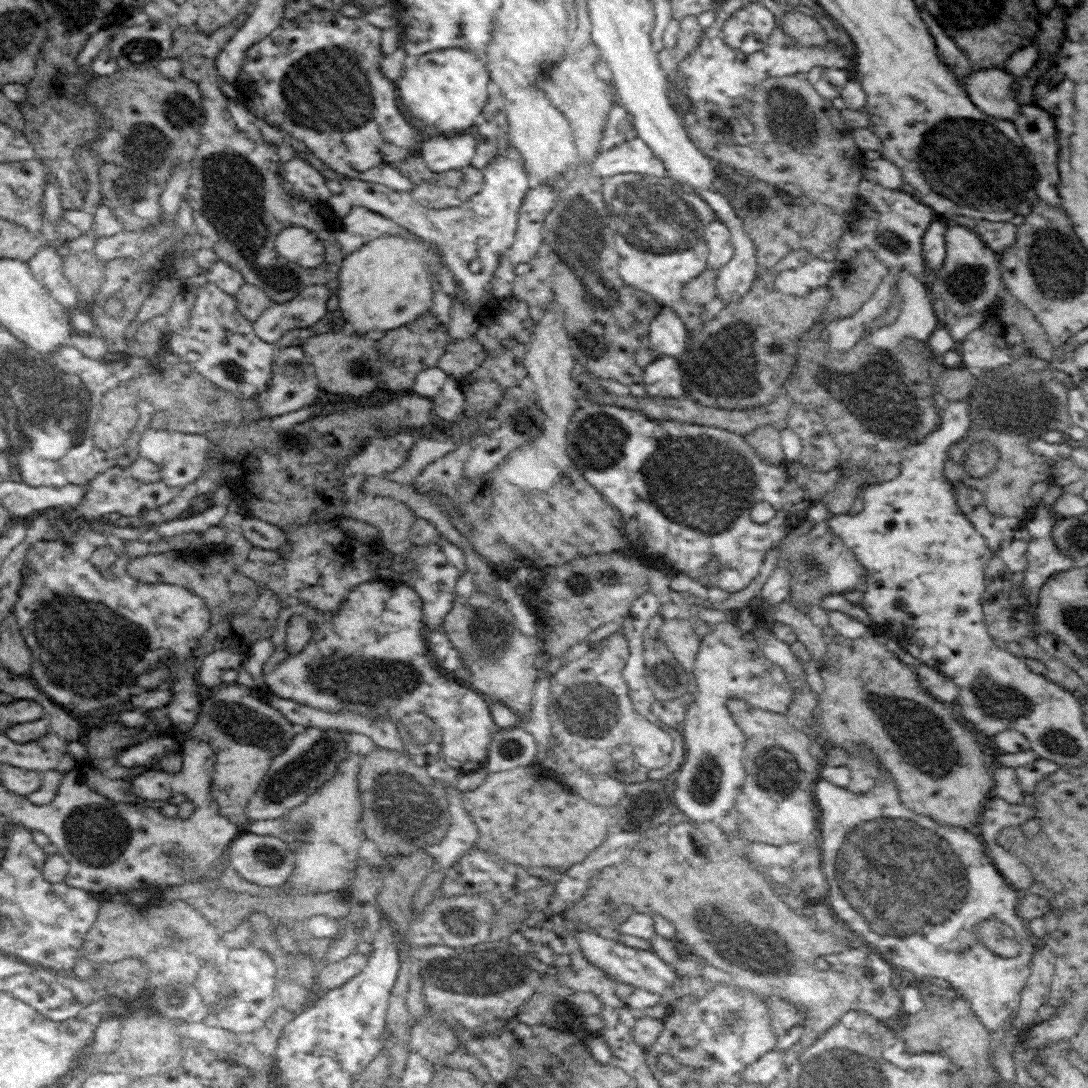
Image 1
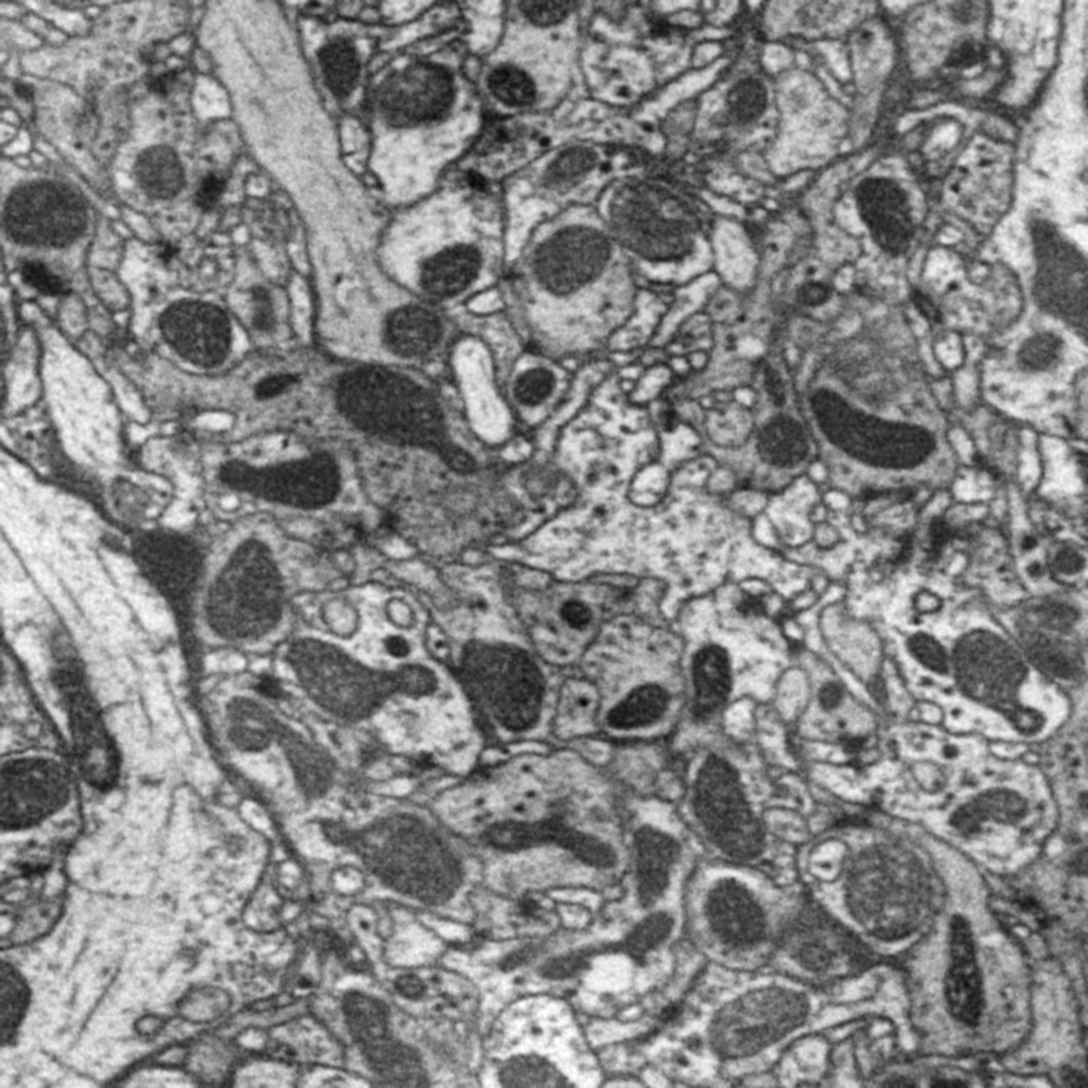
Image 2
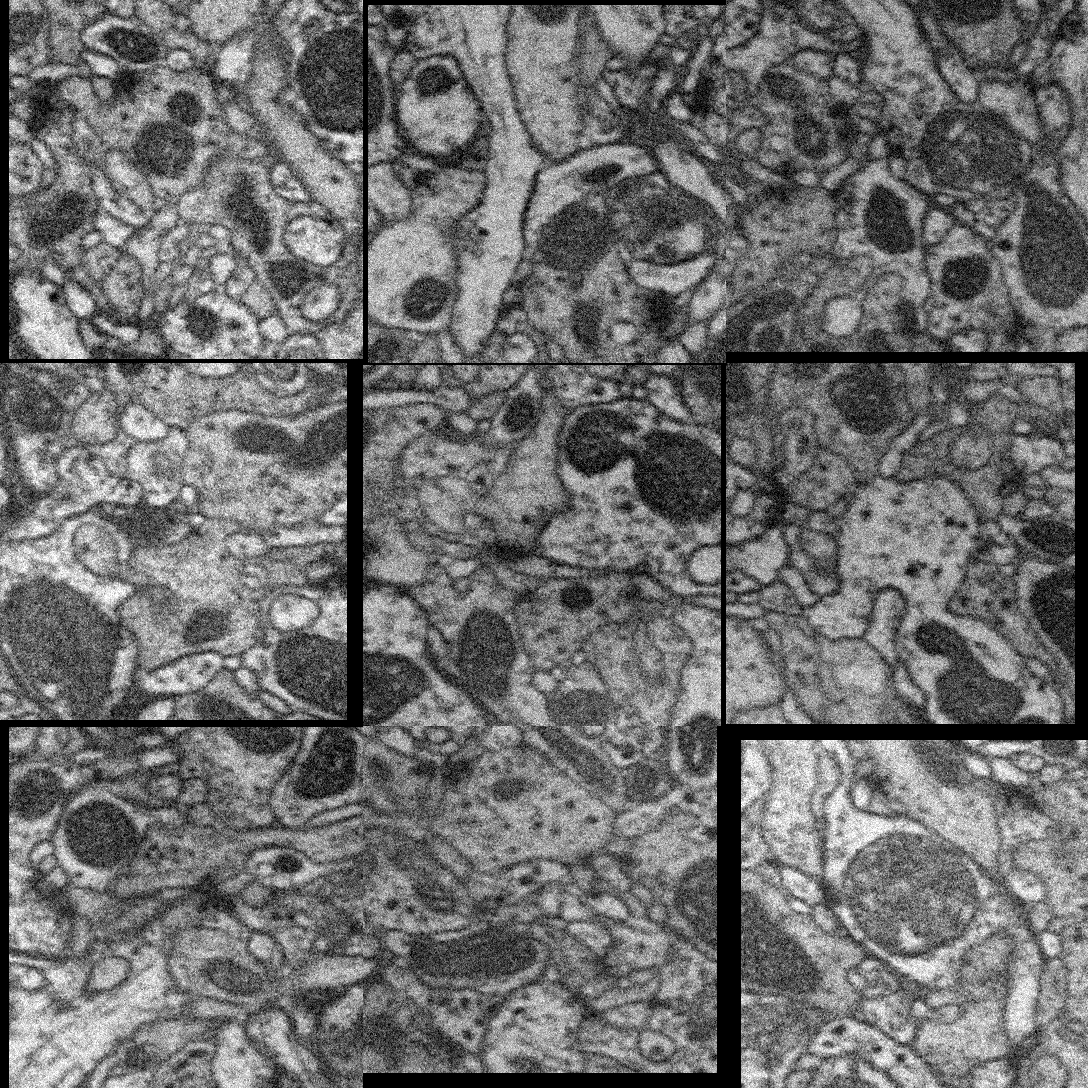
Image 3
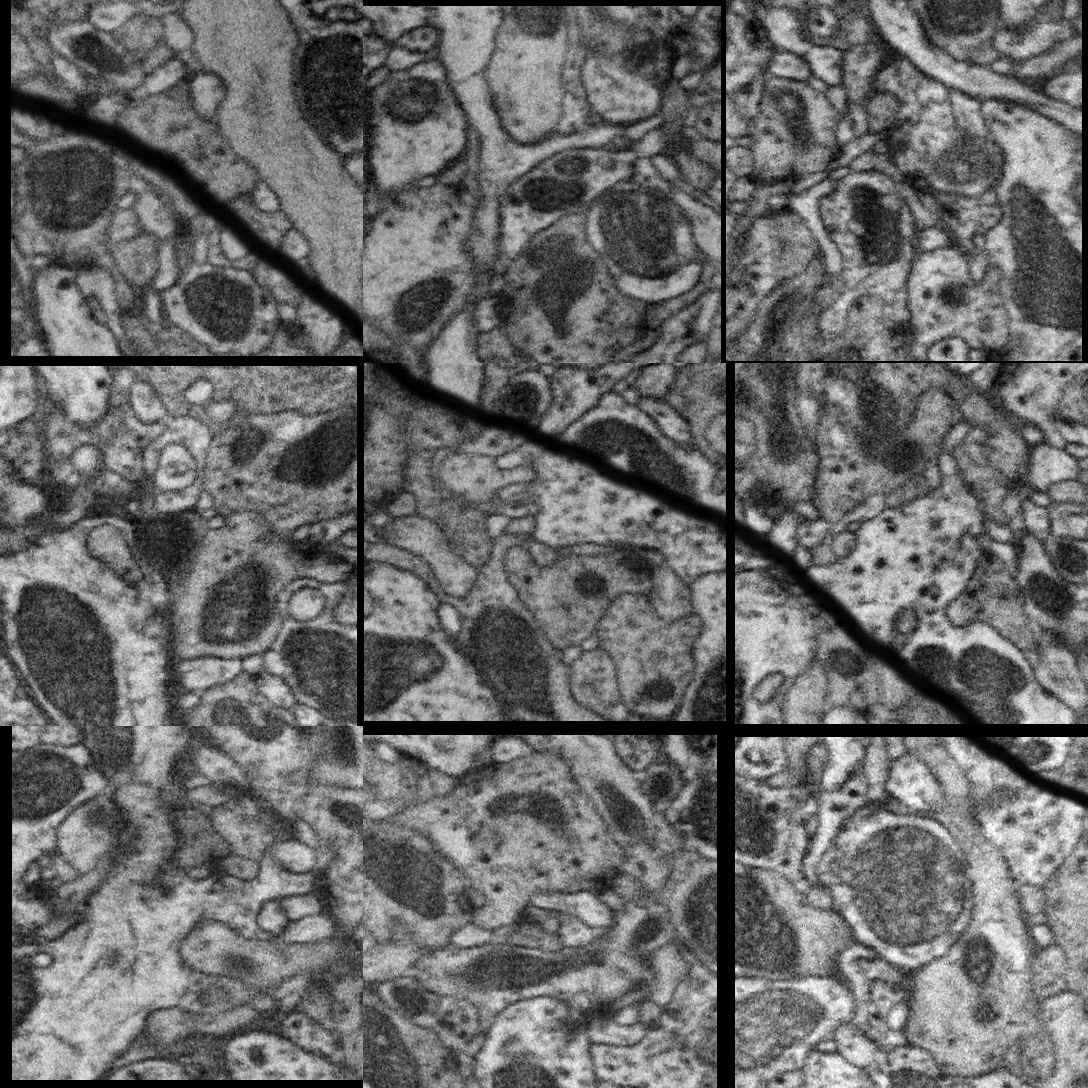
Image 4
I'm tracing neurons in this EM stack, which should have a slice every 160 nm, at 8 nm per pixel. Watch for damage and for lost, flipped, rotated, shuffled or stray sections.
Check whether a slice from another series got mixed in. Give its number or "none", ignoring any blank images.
none

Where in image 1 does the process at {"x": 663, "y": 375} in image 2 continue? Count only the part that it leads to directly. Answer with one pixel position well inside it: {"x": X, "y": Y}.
{"x": 668, "y": 334}

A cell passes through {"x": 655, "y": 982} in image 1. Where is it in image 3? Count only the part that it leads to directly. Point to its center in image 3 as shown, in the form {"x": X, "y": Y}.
{"x": 600, "y": 941}

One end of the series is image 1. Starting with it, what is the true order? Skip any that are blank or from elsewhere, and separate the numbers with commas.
1, 3, 4, 2

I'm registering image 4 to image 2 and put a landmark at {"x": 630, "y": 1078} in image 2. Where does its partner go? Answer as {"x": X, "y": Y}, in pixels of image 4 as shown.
{"x": 624, "y": 1083}

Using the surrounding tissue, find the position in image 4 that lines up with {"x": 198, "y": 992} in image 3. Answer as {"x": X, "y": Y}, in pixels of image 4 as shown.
{"x": 202, "y": 981}

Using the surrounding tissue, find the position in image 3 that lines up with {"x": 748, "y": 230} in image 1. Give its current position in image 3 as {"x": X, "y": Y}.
{"x": 747, "y": 219}

